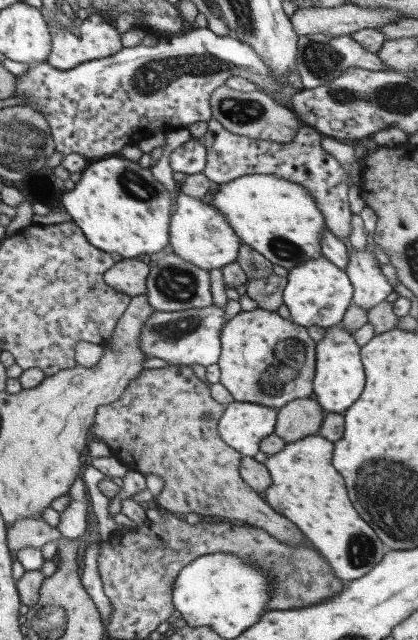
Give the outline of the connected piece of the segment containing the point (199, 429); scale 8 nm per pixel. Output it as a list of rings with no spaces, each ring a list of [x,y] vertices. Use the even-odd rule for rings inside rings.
[[[170,364],[167,367],[140,370],[136,379],[132,379],[112,403],[96,408],[91,426],[92,433],[107,445],[111,456],[121,460],[128,470],[162,477],[163,490],[154,500],[165,511],[178,516],[198,513],[201,518],[213,517],[247,524],[264,530],[286,545],[307,545],[308,541],[298,531],[298,527],[278,515],[261,495],[242,481],[239,463],[243,456],[224,443],[217,432],[217,423],[223,411],[224,405],[209,394],[209,388],[197,379],[190,366]],[[203,413],[208,413],[210,420],[202,420]]]

